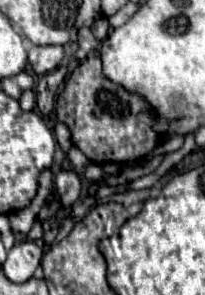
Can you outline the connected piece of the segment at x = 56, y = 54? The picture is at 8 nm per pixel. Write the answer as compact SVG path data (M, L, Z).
M60 45L30 47L28 49L28 61L38 75L46 75L52 69L56 69L60 65L62 57L64 57L64 47L60 47Z

